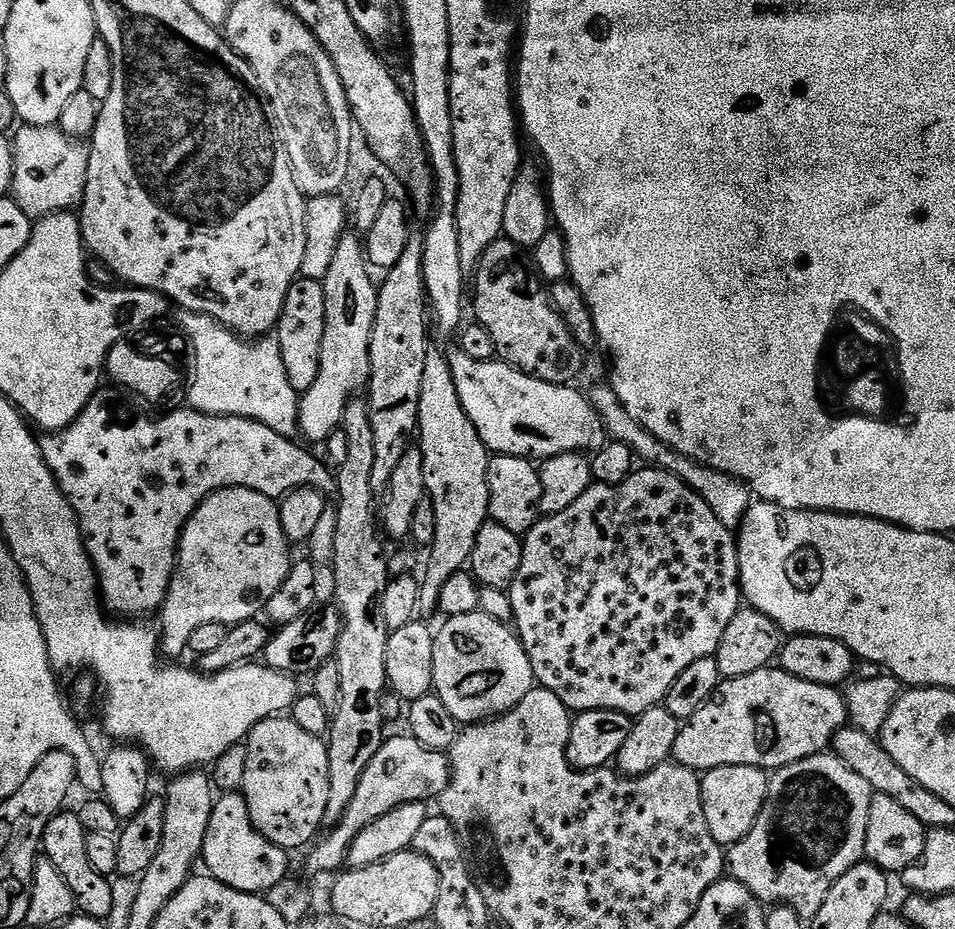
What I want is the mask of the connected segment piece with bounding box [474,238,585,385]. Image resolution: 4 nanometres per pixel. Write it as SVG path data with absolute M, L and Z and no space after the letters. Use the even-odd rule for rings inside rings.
M503 238L495 240L482 254L480 263L476 265L476 316L475 319L494 338L496 354L504 363L512 368L551 384L571 385L572 380L580 372L584 364L585 353L578 346L576 339L570 334L566 322L552 308L552 302L545 285L542 283L535 267L524 261L525 253L514 242Z

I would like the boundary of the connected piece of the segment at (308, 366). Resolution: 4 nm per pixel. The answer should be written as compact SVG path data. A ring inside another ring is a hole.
M298 278L286 294L280 321L274 329L274 339L282 350L282 362L286 365L286 378L294 386L297 394L302 394L314 386L322 362L322 338L326 334L326 294L318 280Z

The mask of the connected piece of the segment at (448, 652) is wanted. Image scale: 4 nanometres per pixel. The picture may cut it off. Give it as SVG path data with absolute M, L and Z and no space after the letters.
M479 610L461 616L449 616L443 622L445 624L441 626L440 632L438 628L435 633L434 692L446 705L446 710L454 714L457 722L464 726L487 722L509 712L511 708L518 706L518 702L522 702L522 698L526 698L526 694L530 694L536 684L536 675L519 636L508 624L498 622Z

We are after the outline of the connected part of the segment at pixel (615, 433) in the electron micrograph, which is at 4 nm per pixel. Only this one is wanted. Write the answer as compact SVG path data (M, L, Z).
M610 386L594 389L593 392L590 392L590 399L593 407L600 413L607 435L609 432L612 435L609 437L615 443L630 446L632 453L639 459L640 456L644 459L641 461L645 465L664 468L667 472L673 472L679 480L686 482L686 486L690 486L700 495L702 502L706 502L706 506L710 506L710 510L714 510L714 514L718 518L718 522L722 522L722 526L733 530L739 529L740 523L744 520L744 515L748 512L748 507L754 503L754 497L748 491L748 485L737 480L735 476L727 476L725 472L714 470L698 460L686 458L682 454L678 454L673 448L663 444L658 438L654 438L654 434L650 434L637 420L630 418L626 406L622 406L618 394L614 394L614 390Z

